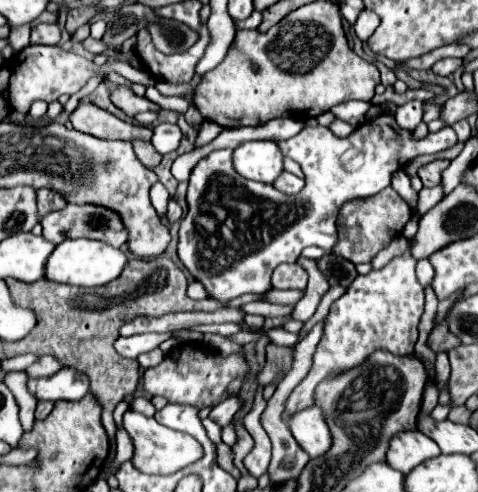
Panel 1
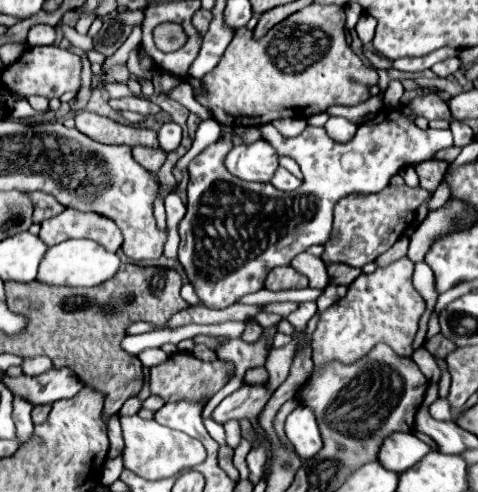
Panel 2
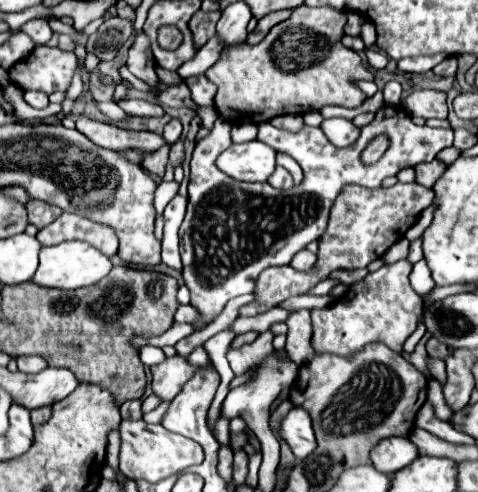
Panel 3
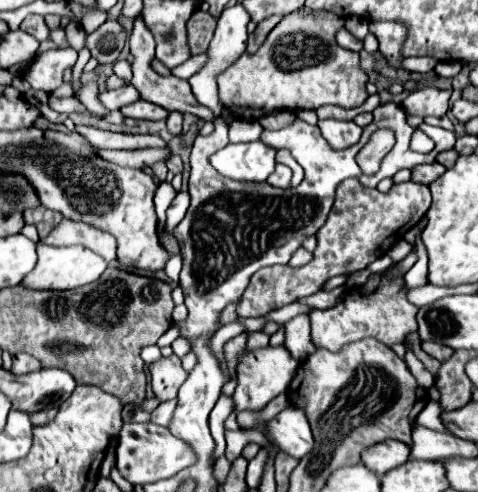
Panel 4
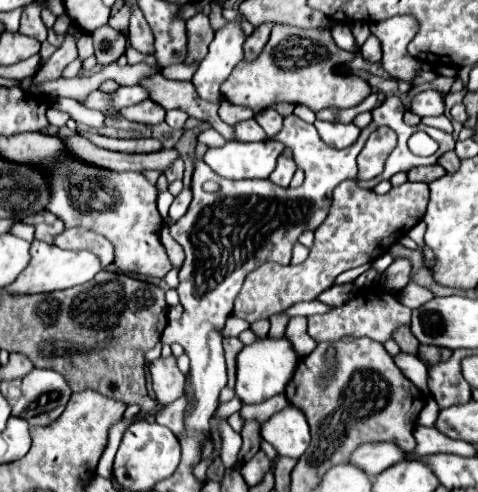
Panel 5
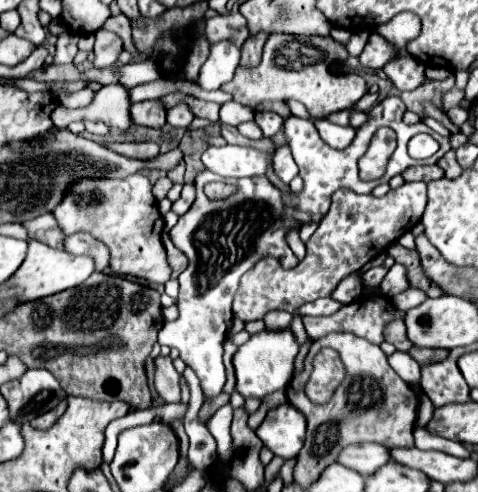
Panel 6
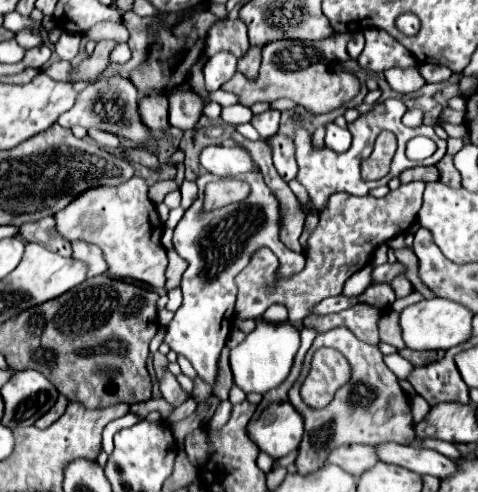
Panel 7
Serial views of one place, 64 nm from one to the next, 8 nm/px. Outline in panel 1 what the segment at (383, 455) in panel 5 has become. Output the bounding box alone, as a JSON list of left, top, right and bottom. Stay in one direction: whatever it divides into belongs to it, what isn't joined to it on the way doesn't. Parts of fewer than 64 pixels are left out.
[386,430,442,474]

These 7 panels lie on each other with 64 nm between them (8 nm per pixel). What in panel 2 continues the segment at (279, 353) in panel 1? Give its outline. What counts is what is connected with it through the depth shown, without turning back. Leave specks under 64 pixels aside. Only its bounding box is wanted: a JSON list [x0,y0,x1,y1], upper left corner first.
[244,366,268,384]

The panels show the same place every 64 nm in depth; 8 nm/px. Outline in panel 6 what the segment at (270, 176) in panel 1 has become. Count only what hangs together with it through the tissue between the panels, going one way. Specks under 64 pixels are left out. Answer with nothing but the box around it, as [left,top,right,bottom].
[202,146,270,178]

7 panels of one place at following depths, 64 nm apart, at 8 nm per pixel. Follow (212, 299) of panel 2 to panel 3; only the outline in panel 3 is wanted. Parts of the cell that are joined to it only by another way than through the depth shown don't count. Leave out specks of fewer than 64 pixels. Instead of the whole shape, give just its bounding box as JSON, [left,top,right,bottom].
[180,106,452,328]

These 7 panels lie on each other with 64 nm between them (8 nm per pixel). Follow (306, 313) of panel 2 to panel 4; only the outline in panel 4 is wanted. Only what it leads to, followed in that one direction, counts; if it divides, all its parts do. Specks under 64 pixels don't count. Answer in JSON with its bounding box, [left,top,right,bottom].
[284,314,316,362]

